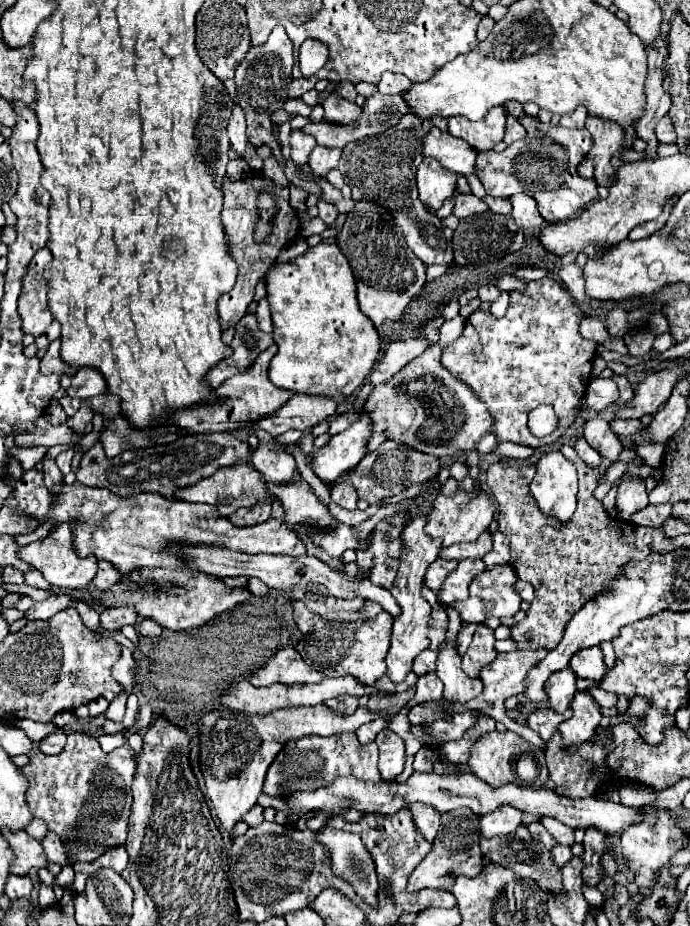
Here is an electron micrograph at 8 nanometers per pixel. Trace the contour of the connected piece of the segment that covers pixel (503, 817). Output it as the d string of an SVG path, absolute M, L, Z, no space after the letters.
M502 806L490 814L480 816L480 830L484 838L512 834L522 822L522 812L512 806Z

